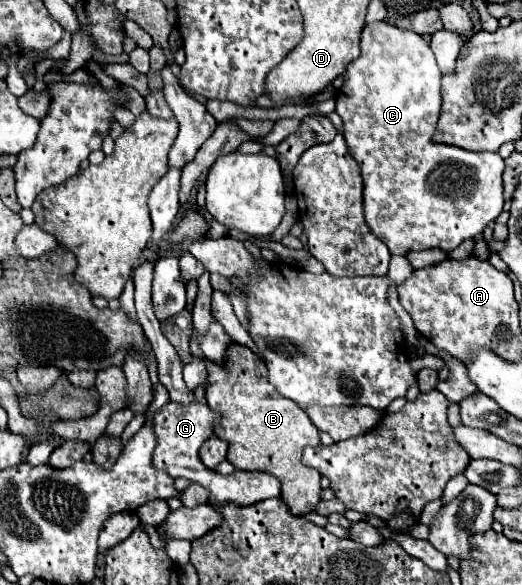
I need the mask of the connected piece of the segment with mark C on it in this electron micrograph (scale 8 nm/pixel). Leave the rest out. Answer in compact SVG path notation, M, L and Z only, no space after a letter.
M386 21L380 23L368 23L362 31L362 43L360 43L360 57L354 59L348 69L346 69L346 83L338 93L338 101L336 101L336 113L342 117L344 121L344 137L348 143L348 151L352 153L352 157L360 163L362 167L362 177L364 177L364 215L366 215L366 223L372 229L372 233L376 237L380 237L392 255L406 255L408 251L422 251L422 249L432 249L438 247L442 251L452 251L456 249L460 243L464 243L466 239L474 239L478 237L484 227L488 223L492 223L504 207L504 197L502 197L502 173L504 173L504 159L498 153L474 153L474 151L466 151L460 147L452 147L452 145L438 145L432 143L432 135L436 131L438 113L440 113L440 71L434 59L434 53L430 49L430 45L416 35L414 31L404 31L400 27L388 25Z

